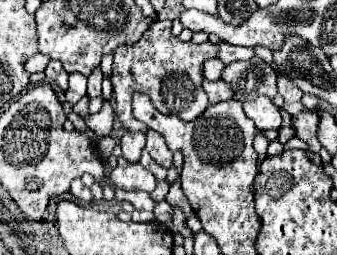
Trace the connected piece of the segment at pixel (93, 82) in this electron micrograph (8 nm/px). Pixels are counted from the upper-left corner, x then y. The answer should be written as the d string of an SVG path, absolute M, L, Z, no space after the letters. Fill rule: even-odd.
M94 69L88 77L88 97L100 97L102 93L102 73L100 69Z

